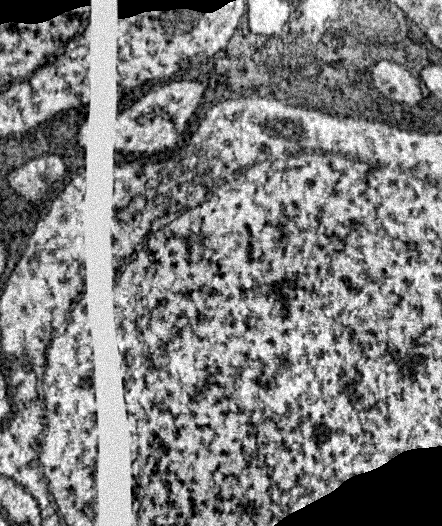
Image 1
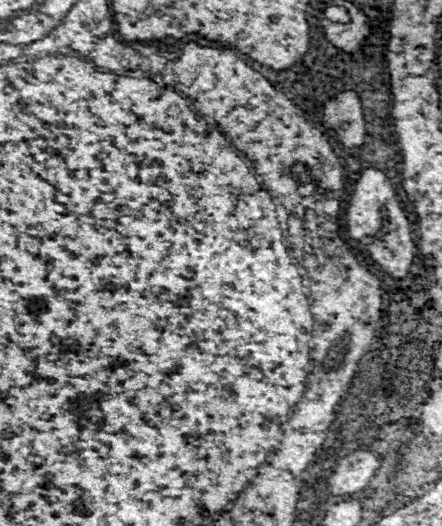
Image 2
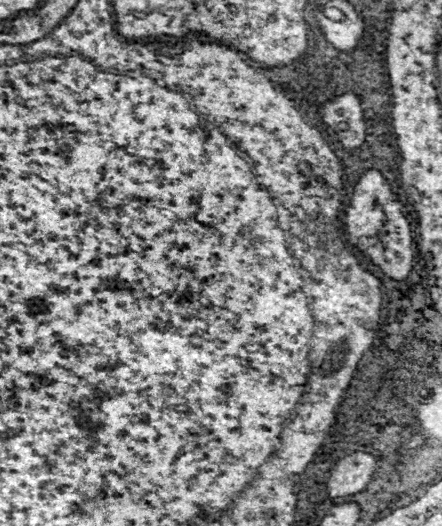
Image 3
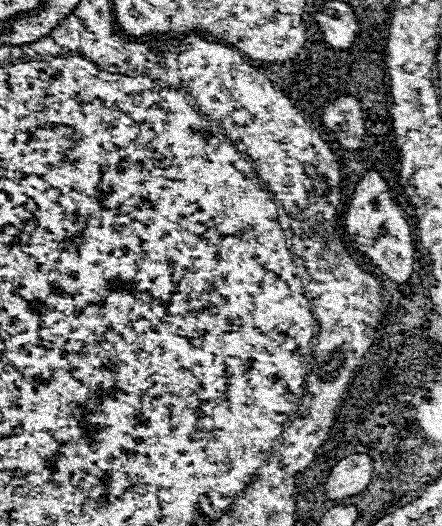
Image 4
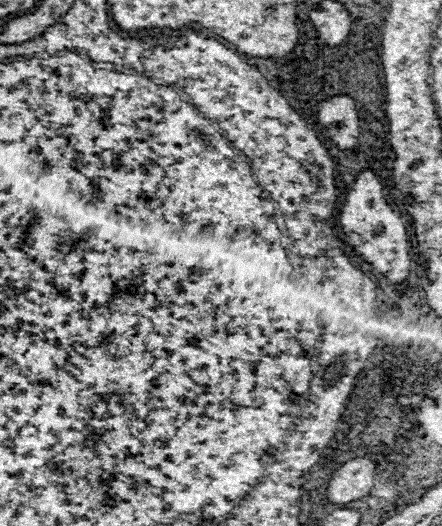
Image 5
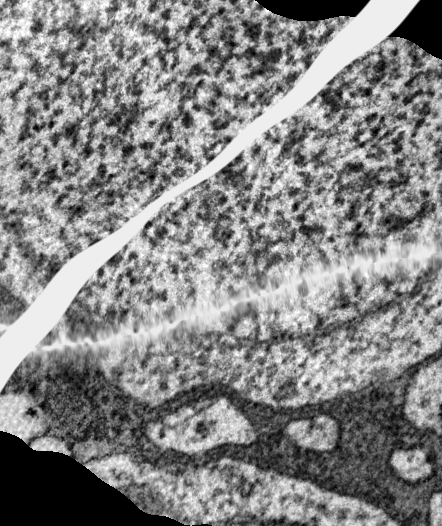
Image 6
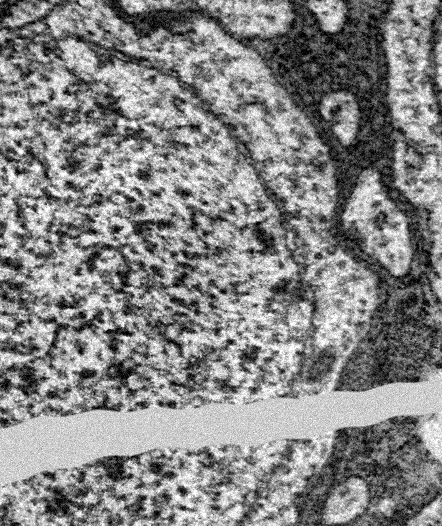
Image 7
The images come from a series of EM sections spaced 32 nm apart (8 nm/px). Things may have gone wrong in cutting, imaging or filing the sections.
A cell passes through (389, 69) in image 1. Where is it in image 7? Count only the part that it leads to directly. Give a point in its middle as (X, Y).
(350, 499)

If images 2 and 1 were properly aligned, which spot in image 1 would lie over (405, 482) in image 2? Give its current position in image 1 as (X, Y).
(394, 32)

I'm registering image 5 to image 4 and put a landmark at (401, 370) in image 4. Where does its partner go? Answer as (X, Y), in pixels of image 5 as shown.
(406, 372)

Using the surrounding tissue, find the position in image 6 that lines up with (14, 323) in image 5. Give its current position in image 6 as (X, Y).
(235, 41)

